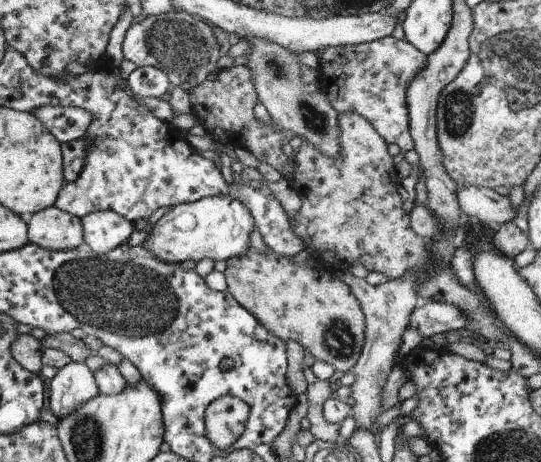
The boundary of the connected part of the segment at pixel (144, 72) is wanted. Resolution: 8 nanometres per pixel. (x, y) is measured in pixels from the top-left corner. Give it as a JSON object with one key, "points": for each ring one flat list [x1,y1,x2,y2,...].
{"points":[[149,66,136,67,126,79,128,89,138,97,161,97,170,87,168,77]]}

